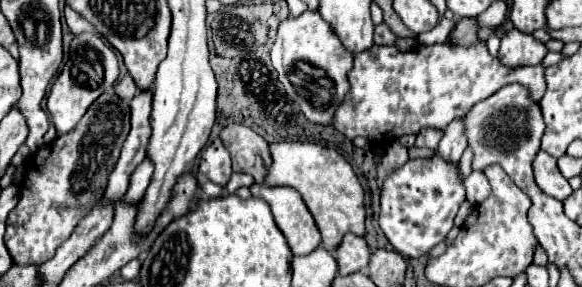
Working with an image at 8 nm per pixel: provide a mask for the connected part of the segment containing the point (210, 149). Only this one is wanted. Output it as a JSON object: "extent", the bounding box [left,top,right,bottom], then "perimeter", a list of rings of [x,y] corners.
{"extent":[199,138,231,186],"perimeter":[[[215,138],[201,154],[199,160],[199,172],[205,174],[211,182],[217,182],[221,186],[225,186],[229,182],[231,176],[231,156],[225,148],[225,144]]]}

